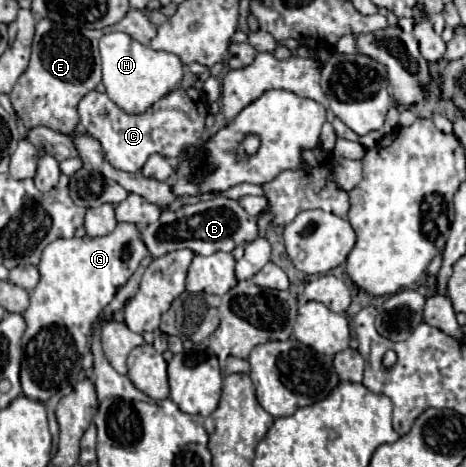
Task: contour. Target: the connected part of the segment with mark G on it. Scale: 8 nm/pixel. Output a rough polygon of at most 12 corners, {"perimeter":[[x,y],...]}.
{"perimeter":[[134,223],[56,239],[24,313],[22,391],[48,401],[148,249]]}

